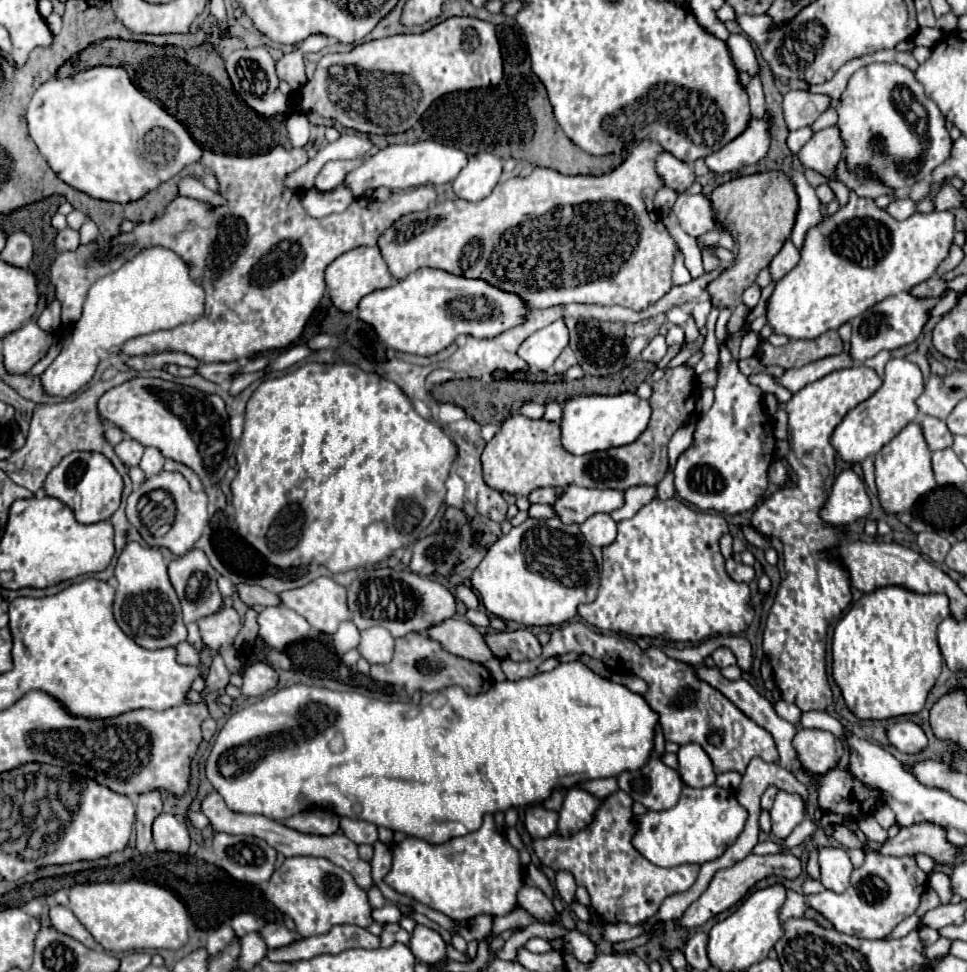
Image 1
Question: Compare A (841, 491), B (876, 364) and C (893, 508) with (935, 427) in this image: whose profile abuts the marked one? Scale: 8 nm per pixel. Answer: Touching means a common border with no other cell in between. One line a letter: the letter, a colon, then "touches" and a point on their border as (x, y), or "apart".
A: apart
B: apart
C: touches (923, 436)

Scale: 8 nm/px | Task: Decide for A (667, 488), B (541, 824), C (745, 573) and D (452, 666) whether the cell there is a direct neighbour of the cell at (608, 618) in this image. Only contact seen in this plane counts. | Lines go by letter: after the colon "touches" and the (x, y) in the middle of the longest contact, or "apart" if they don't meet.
A: touches (664, 499)
B: apart
C: touches (731, 576)
D: apart

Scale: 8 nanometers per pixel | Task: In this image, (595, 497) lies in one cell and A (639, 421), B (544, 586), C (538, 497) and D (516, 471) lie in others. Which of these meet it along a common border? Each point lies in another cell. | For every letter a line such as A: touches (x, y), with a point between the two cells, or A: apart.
A: apart
B: touches (566, 523)
C: touches (556, 497)
D: touches (591, 487)

